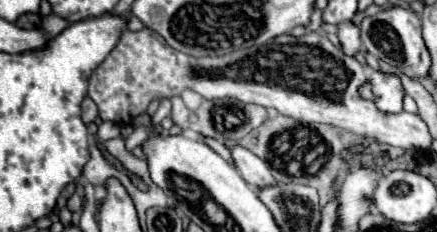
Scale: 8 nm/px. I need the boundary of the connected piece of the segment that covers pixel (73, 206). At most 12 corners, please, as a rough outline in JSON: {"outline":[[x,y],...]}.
{"outline":[[79,184],[73,196],[67,200],[71,212],[83,206],[83,186]]}

